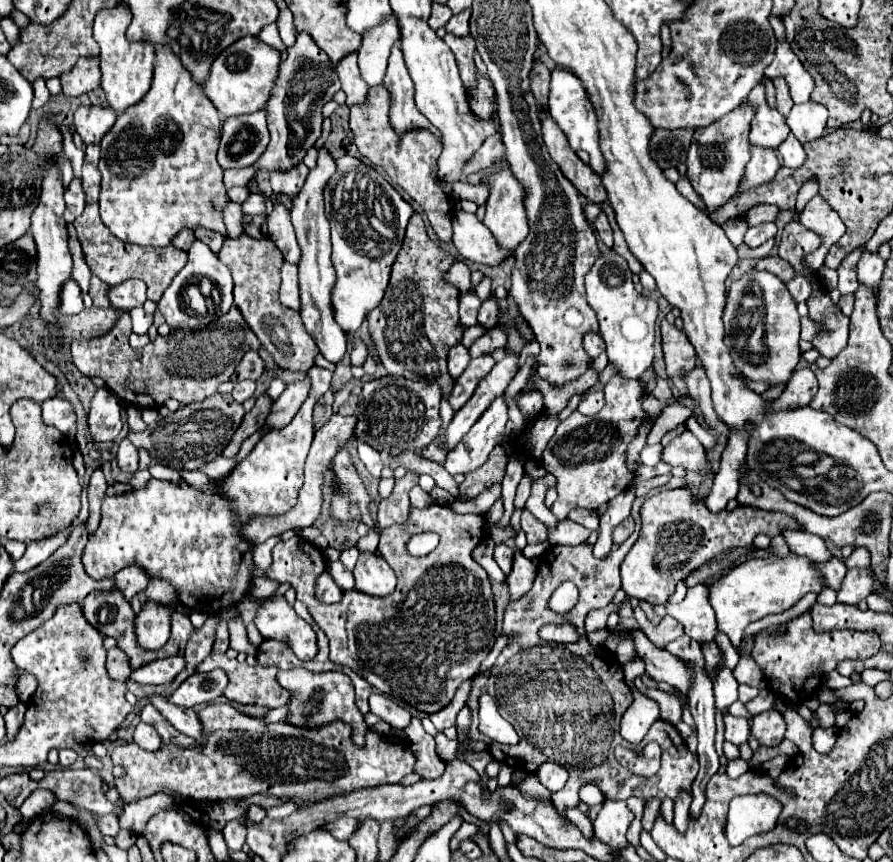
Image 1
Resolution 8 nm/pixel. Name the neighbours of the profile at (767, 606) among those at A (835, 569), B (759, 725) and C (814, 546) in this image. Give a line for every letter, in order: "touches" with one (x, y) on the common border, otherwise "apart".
A: touches (821, 573)
B: apart
C: touches (804, 555)

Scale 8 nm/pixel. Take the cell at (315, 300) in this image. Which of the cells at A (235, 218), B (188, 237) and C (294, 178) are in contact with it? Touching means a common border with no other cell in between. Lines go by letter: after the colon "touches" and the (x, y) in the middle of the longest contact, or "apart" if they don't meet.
A: apart
B: apart
C: touches (302, 185)

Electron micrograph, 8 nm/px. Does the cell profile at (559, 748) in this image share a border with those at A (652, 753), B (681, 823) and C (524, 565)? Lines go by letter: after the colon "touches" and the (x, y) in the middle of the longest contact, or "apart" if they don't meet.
A: touches (631, 770)
B: touches (682, 794)
C: touches (530, 589)

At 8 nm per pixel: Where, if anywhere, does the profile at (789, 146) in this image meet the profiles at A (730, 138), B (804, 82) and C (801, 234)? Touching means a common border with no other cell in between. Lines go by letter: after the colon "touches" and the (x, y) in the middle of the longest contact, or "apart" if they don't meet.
A: apart
B: apart
C: apart

